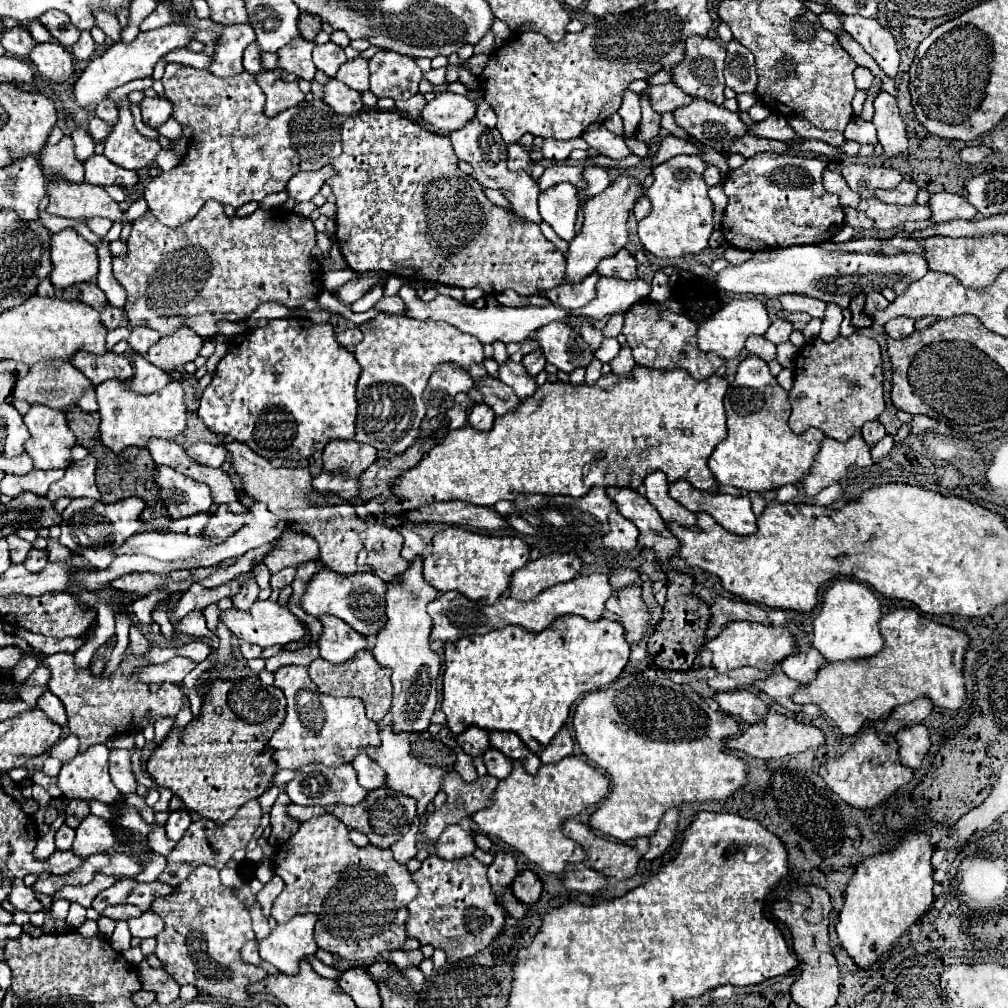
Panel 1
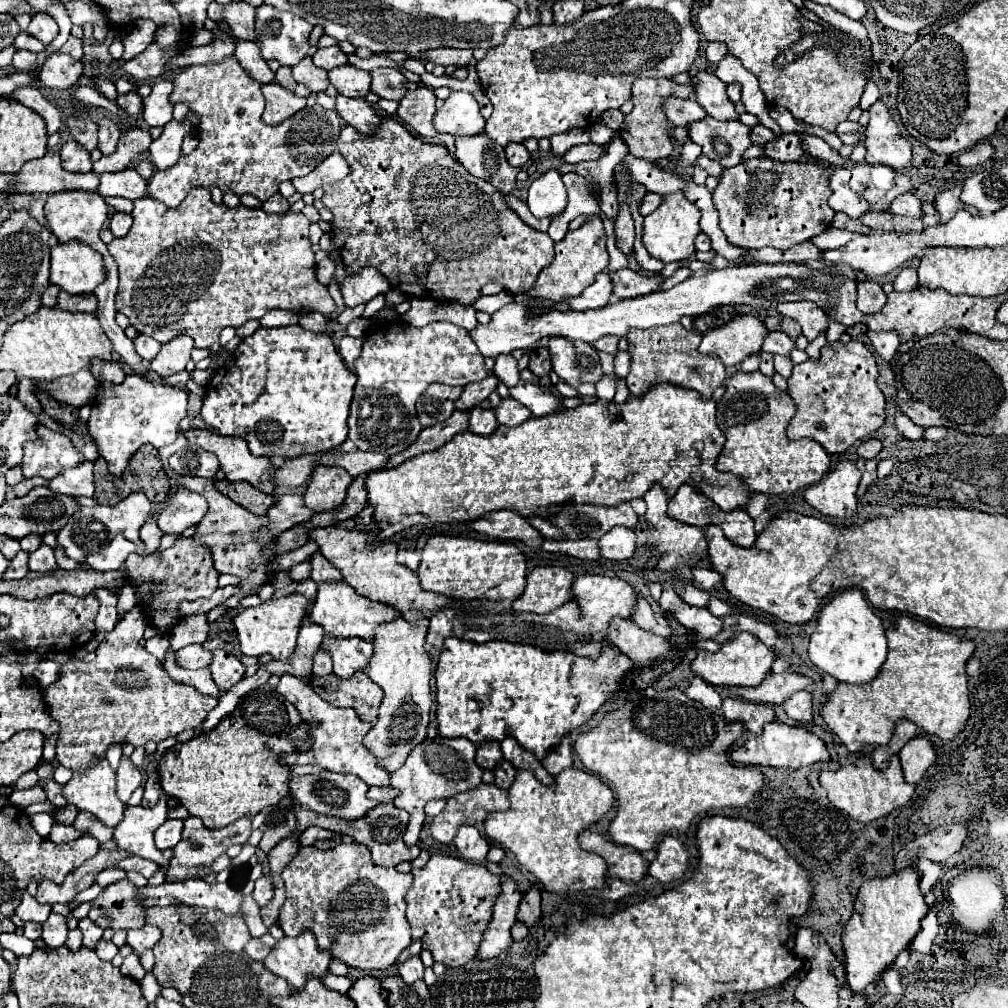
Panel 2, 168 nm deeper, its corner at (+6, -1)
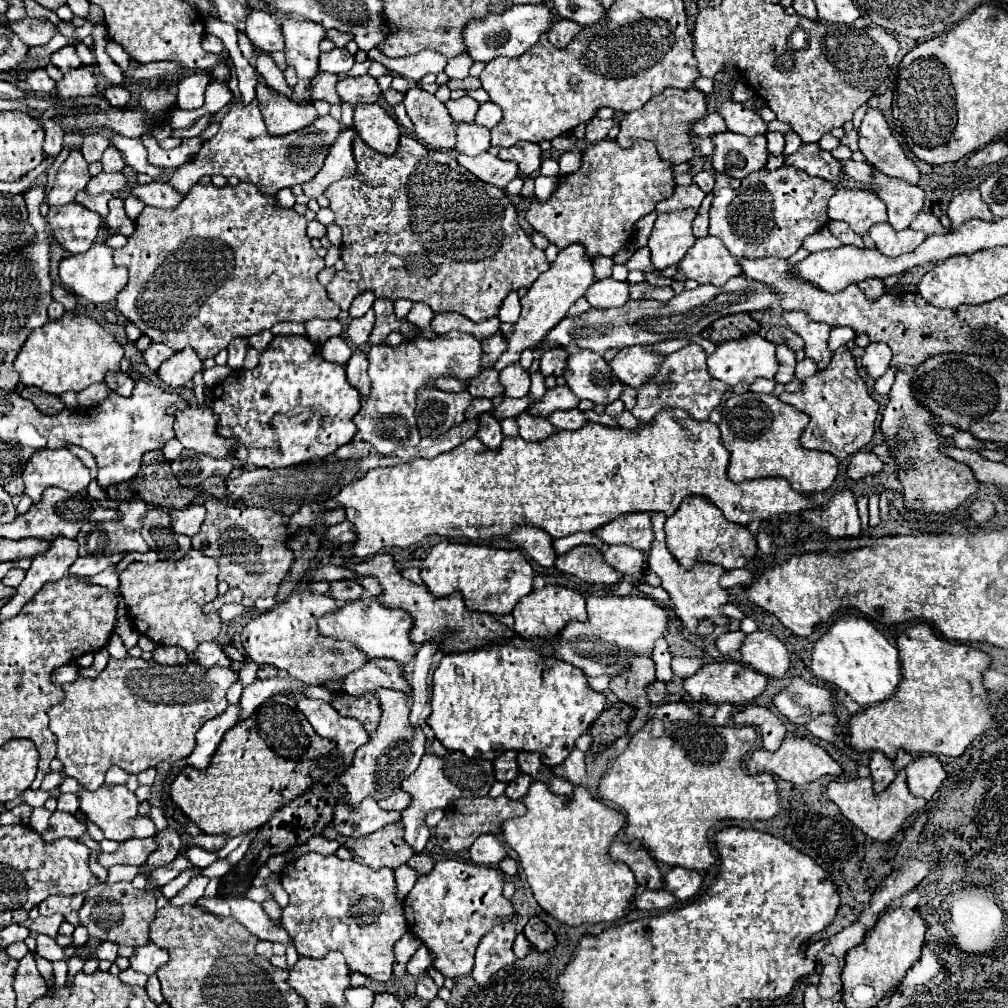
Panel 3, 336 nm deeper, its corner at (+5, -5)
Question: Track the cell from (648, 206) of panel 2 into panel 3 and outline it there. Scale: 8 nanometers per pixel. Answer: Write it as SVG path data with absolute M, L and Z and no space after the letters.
M697 184L675 186L673 196L659 202L655 206L655 212L673 212L673 210L679 210L679 208L699 208L703 198L705 198L705 192L699 190Z

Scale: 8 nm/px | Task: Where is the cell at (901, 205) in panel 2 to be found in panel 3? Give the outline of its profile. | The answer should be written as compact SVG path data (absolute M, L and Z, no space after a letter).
M921 210L921 212L915 216L915 220L911 222L911 228L913 228L913 230L921 230L921 232L925 232L927 236L929 236L929 234L947 234L947 232L949 232L947 228L941 226L941 222L939 222L939 218L937 218L935 214L929 214L929 212L925 212L925 210Z

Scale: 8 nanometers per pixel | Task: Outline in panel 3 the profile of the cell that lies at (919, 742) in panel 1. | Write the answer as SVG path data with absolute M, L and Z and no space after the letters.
M919 756L905 768L905 772L911 794L925 800L931 800L931 796L937 792L937 788L947 776L937 756Z

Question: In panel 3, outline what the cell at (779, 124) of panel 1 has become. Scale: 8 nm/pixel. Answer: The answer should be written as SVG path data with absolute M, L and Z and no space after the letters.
M843 160L841 162L841 170L845 176L869 186L871 184L871 164L867 162L855 162L855 160Z

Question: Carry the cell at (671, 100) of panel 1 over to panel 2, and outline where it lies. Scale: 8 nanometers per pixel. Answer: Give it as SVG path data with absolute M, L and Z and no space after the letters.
M668 98L664 102L664 112L668 120L678 128L688 128L692 122L708 118L704 108L696 100L682 100L682 98Z

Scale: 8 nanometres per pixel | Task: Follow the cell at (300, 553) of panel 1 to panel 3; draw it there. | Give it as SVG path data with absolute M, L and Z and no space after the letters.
M335 580L329 584L331 584L329 596L337 602L351 602L351 600L361 598L361 594L363 594L363 586L357 584L355 580Z

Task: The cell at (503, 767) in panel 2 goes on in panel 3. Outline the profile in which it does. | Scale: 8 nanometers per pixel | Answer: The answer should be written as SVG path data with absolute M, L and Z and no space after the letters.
M519 774L513 782L507 784L507 790L505 790L507 798L511 798L511 800L521 800L521 796L525 796L531 780L533 780L533 778L527 776L527 774Z

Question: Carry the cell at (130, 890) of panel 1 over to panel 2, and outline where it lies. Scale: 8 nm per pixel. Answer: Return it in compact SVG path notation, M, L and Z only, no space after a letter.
M204 880L164 882L160 886L144 886L140 890L142 906L186 904L208 910L220 910L226 916L242 916L242 892L228 884L208 884Z

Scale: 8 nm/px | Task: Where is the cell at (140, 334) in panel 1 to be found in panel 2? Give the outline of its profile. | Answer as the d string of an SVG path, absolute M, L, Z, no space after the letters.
M140 334L136 340L134 340L134 346L136 346L136 352L138 352L138 356L142 358L142 360L154 360L154 356L160 352L160 342L156 342L154 338L150 338L150 336L144 336L144 334Z

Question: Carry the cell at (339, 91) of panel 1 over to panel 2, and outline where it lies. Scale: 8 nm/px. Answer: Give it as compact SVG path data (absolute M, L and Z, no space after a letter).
M336 96L336 110L346 120L346 124L350 124L352 128L356 128L364 136L374 134L378 130L378 124L382 122L382 114L378 114L366 102L366 98Z

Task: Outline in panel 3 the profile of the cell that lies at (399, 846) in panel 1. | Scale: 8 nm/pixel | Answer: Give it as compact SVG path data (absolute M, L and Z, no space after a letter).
M449 752L445 756L425 754L417 770L401 784L401 788L407 794L411 794L411 804L401 812L401 822L405 828L405 842L411 848L415 848L415 852L421 852L429 840L429 828L425 824L425 816L429 810L447 808L453 800L461 796L469 796L469 798L487 796L493 782L495 782L495 776L493 776L489 760L477 760L477 758L471 760L469 756L463 756L463 752Z

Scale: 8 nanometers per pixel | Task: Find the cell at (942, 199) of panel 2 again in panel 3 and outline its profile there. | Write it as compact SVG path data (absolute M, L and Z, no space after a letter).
M965 190L965 192L957 194L949 202L947 216L953 222L953 226L959 226L959 224L963 224L965 220L971 220L971 218L979 218L979 220L987 220L987 222L993 220L989 206L981 200L977 190Z

